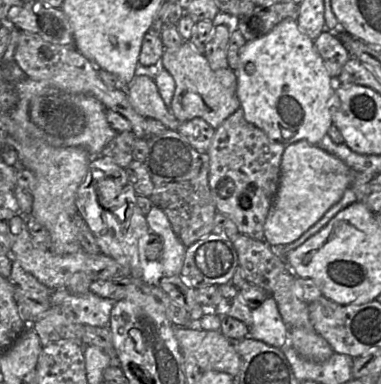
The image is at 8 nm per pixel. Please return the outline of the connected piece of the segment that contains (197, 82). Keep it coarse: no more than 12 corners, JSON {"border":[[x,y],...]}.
{"border":[[189,41],[165,49],[169,109],[216,129],[240,107],[235,71]]}

